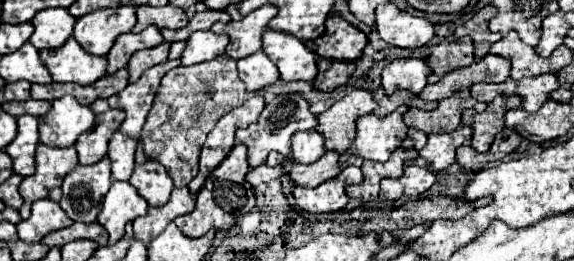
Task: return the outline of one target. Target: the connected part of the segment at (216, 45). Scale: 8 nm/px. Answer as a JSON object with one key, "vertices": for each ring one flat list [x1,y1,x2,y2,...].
{"vertices":[[196,31,186,41,186,49,182,51,182,65,194,65,202,61,210,61,224,53,228,45,226,35,216,35,212,31]]}

